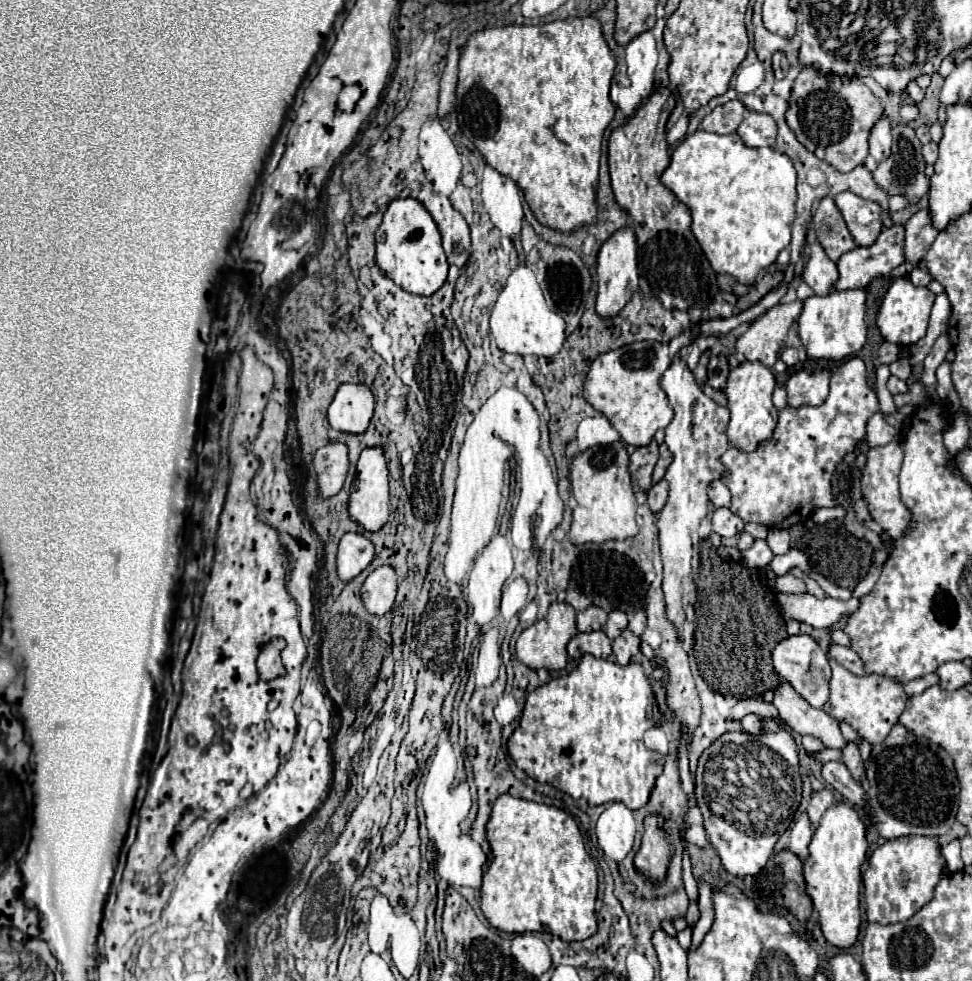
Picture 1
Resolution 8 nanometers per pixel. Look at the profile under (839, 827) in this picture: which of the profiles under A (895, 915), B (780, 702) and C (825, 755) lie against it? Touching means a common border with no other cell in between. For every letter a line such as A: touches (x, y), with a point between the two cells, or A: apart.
A: touches (860, 877)
B: apart
C: apart

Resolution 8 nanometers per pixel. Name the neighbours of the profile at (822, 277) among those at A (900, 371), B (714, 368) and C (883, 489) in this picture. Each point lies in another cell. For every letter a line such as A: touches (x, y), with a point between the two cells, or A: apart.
A: apart
B: apart
C: apart

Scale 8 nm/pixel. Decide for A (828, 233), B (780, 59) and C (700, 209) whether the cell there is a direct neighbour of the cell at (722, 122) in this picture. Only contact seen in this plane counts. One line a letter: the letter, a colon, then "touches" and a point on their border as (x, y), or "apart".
A: apart
B: apart
C: touches (715, 133)

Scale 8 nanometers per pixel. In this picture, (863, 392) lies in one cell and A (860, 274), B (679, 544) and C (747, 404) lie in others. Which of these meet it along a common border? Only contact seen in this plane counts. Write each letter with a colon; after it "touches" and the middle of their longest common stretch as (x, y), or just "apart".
A: apart
B: touches (724, 463)
C: touches (762, 443)

